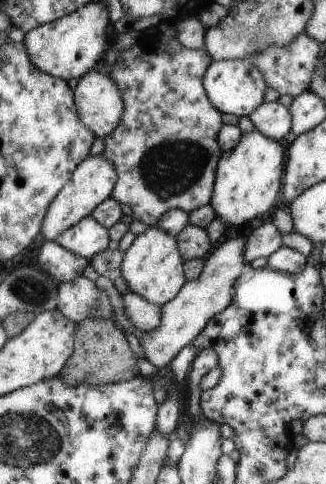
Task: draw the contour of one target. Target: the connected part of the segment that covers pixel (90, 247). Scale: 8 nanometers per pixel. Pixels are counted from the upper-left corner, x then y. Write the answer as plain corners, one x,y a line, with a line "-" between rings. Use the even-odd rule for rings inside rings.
88,216
63,231
54,241
66,251
91,260
108,247
110,238
108,230

